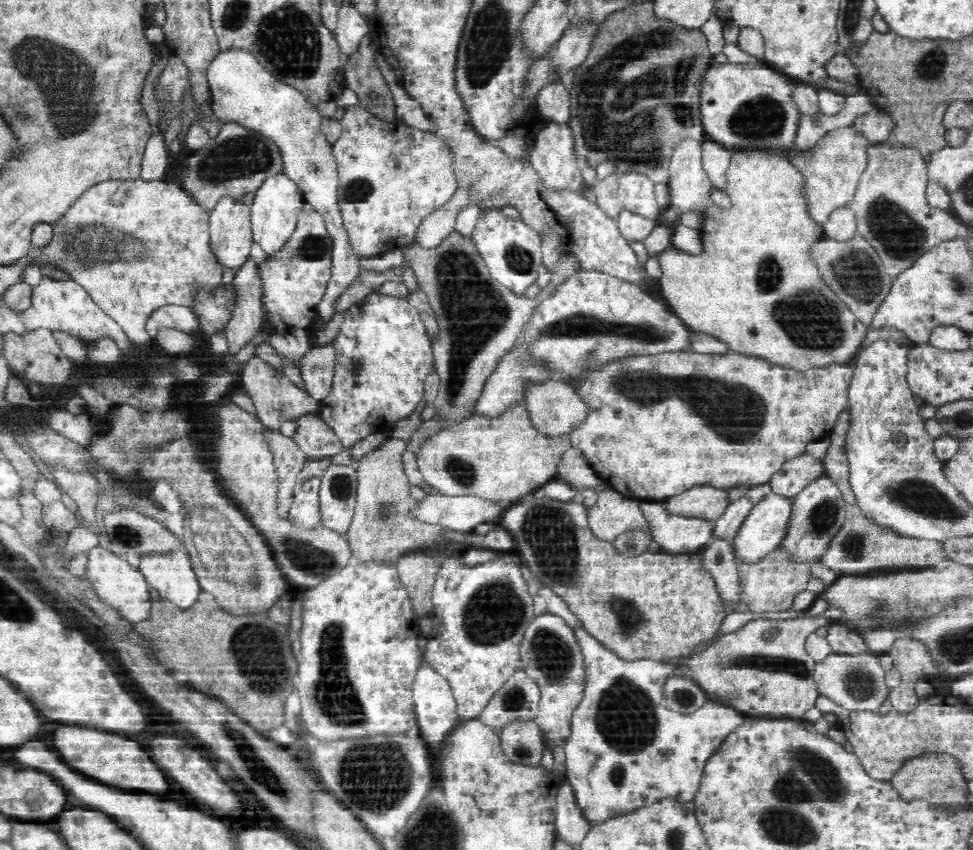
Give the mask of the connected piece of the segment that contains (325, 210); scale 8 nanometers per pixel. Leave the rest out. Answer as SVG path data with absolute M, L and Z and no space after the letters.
M228 50L220 52L208 66L207 80L210 89L210 105L221 124L238 123L248 130L262 133L266 138L273 140L280 149L284 163L284 175L296 183L302 193L304 204L315 208L315 212L322 214L326 221L327 232L334 239L332 250L331 278L328 281L323 299L317 304L315 312L324 323L332 318L333 300L348 286L348 283L358 276L359 268L356 256L345 236L342 218L338 208L337 190L339 178L337 175L337 160L333 155L333 145L327 141L321 131L323 117L316 110L316 105L308 102L308 99L293 86L276 81L263 66L247 52L243 50Z

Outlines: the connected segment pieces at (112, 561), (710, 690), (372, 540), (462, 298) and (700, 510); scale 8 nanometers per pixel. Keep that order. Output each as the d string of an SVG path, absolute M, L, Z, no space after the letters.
M105 545L90 548L88 553L86 572L90 574L90 581L94 583L94 589L104 599L104 602L116 607L124 617L133 623L150 618L153 602L152 588L146 580L146 575L140 569L136 570L121 555L111 552Z
M821 615L788 620L758 618L737 632L722 636L716 644L689 660L683 660L675 674L692 678L712 701L724 701L724 706L746 718L801 721L821 698L814 678L816 662L806 652L805 638L823 631L829 624Z
M390 438L385 443L384 449L378 452L372 452L368 456L364 456L357 463L357 495L355 496L355 509L353 512L352 522L344 534L347 537L347 543L358 562L367 561L368 559L380 559L395 564L396 559L403 554L414 551L414 548L431 547L432 544L442 542L442 534L446 531L439 526L430 526L429 524L421 524L411 520L411 516L407 514L407 510L411 509L416 500L408 498L407 487L408 479L401 467L400 455L406 450L406 443L401 439Z
M454 232L438 248L424 250L420 245L414 244L402 251L404 258L416 274L418 286L425 292L425 300L428 300L428 303L434 307L440 329L442 329L438 342L434 342L432 345L435 358L433 366L436 366L436 371L440 375L440 386L430 405L434 408L433 419L438 420L438 433L444 433L466 423L467 420L471 420L477 415L476 406L478 406L480 397L484 392L488 377L496 368L498 359L520 342L526 326L534 320L534 316L542 308L542 304L546 300L550 300L554 294L558 294L560 286L568 281L568 278L572 278L574 274L581 271L581 264L574 253L562 251L554 270L551 272L551 281L544 288L541 288L534 298L529 298L497 284L489 276L484 261L473 248L471 240L462 238L457 232Z
M696 486L684 495L665 499L662 508L670 516L700 517L717 521L730 506L730 489Z

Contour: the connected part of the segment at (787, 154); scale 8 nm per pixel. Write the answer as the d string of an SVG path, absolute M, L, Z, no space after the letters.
M840 127L828 131L809 149L795 147L778 150L777 155L793 170L799 172L799 200L805 206L806 215L816 226L822 227L828 221L830 212L837 206L846 205L854 196L861 174L870 164L870 148L878 145L856 127Z

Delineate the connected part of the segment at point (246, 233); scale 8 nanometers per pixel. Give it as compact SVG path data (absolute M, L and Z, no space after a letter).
M232 194L221 196L213 206L209 217L210 242L212 251L228 268L238 269L250 254L253 243L253 230L251 227L251 206L236 199Z

